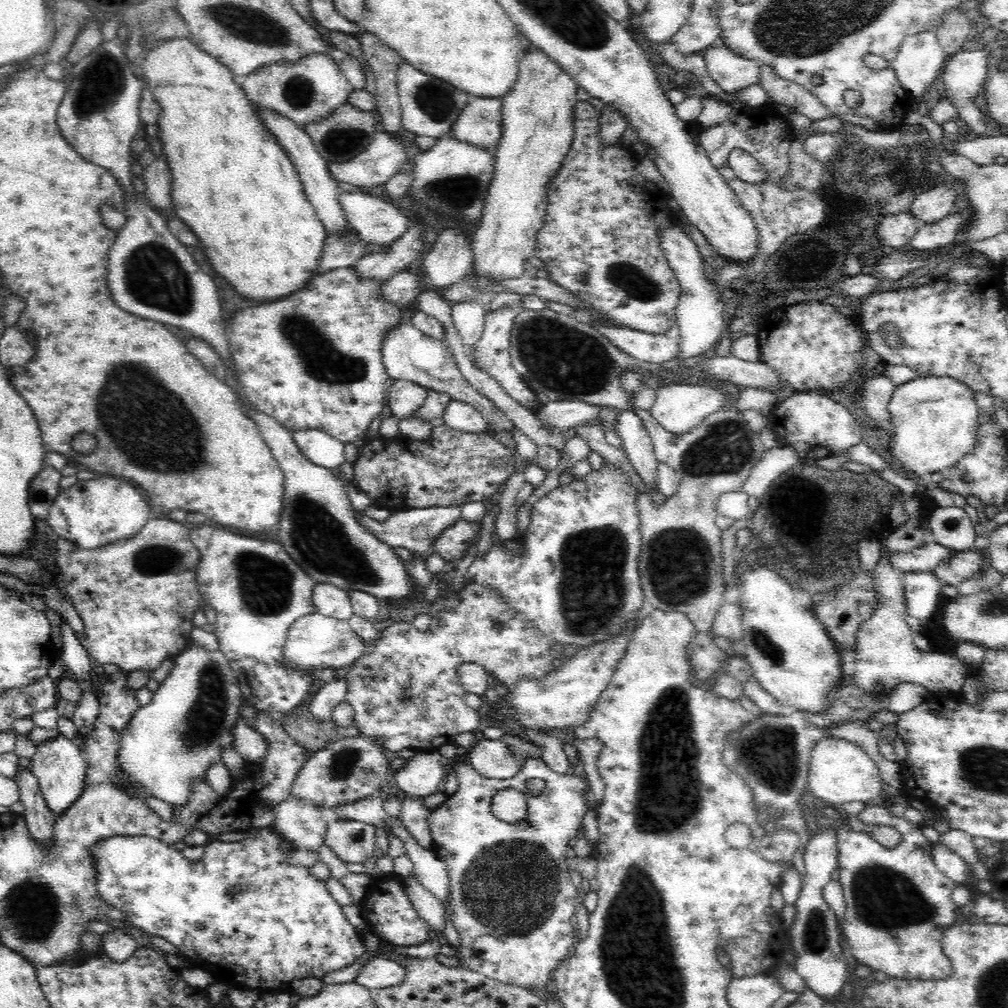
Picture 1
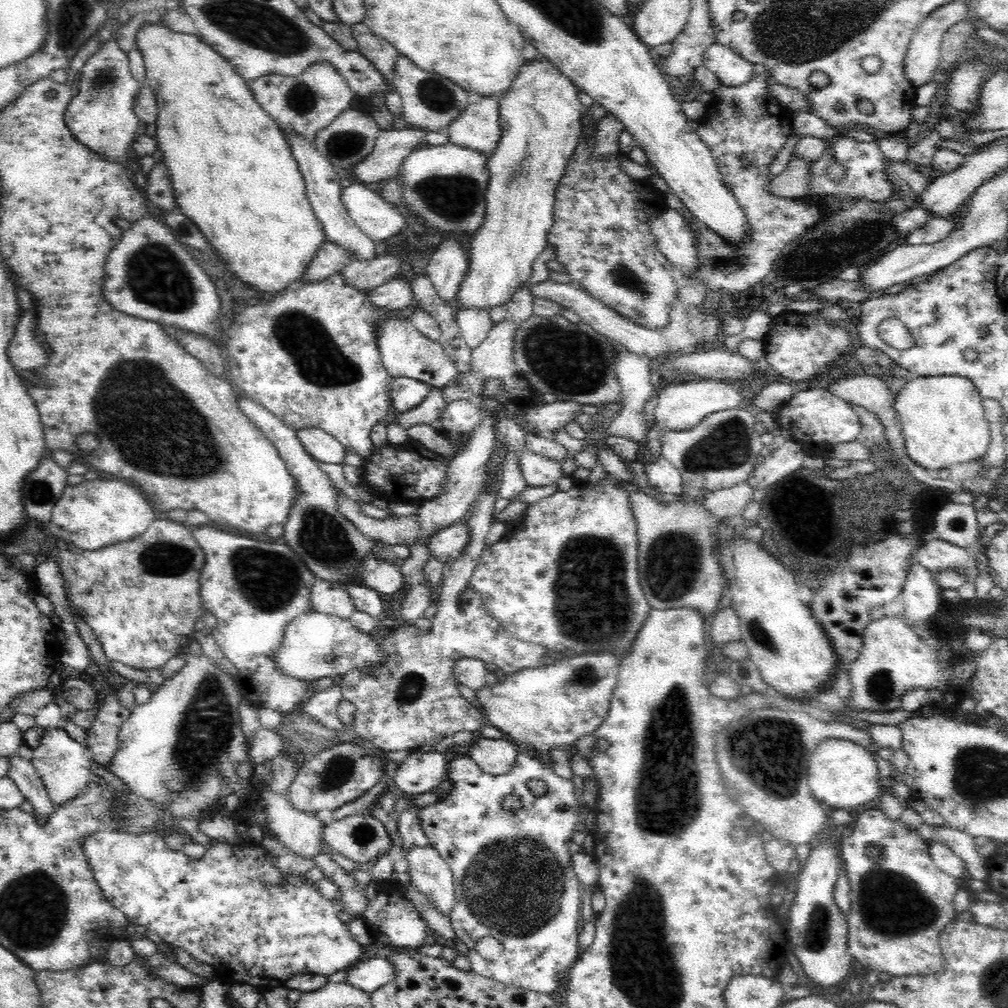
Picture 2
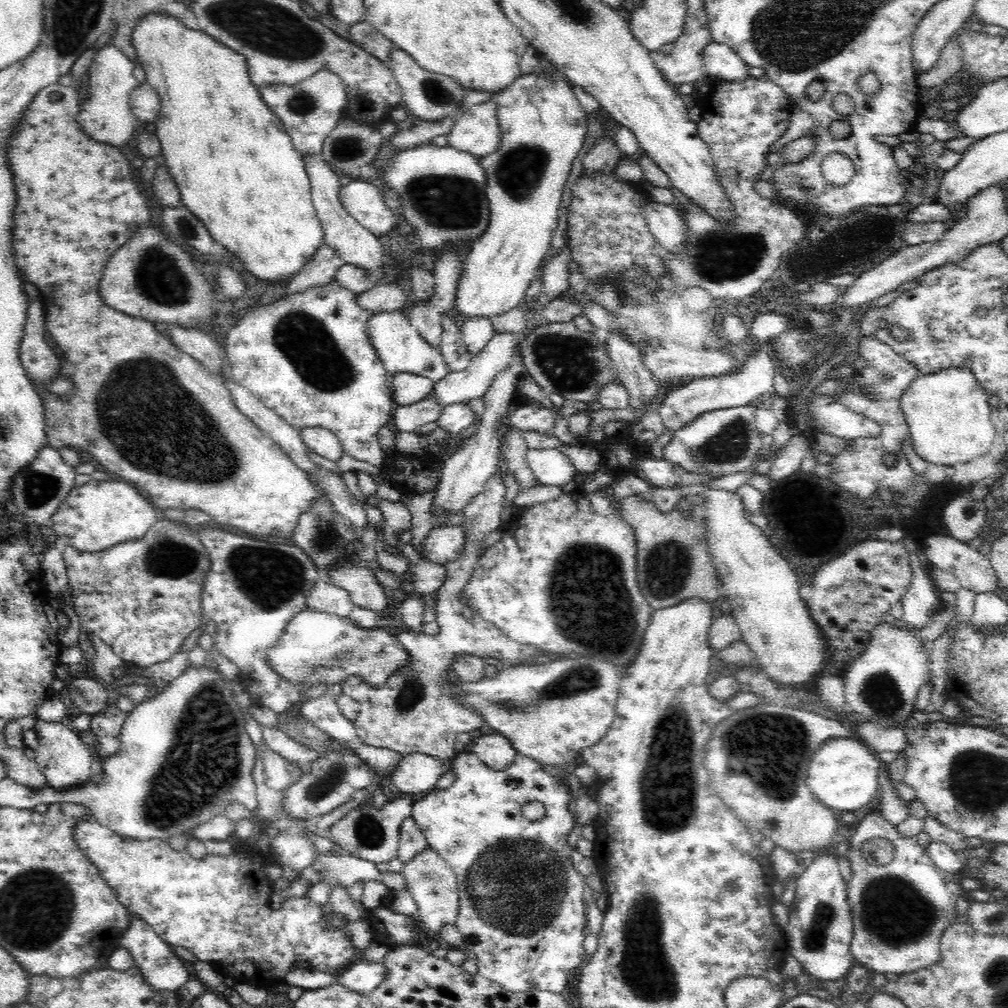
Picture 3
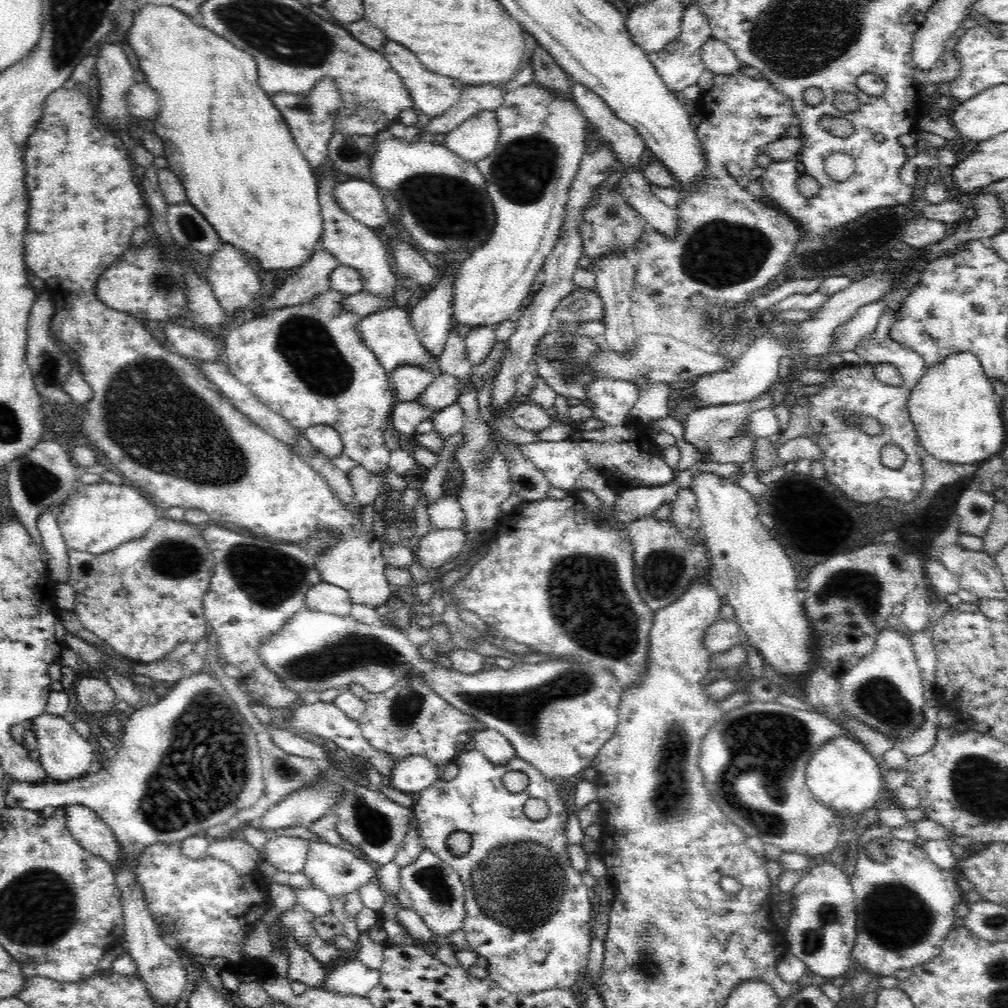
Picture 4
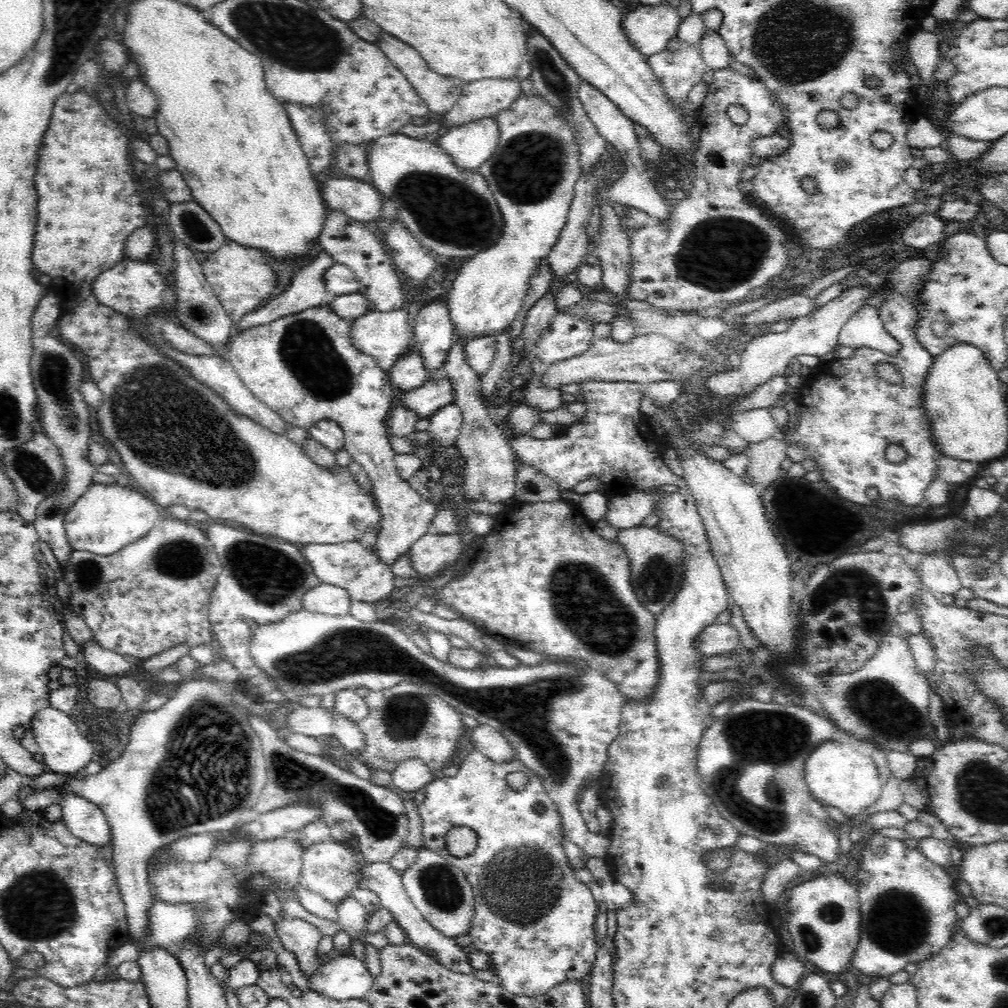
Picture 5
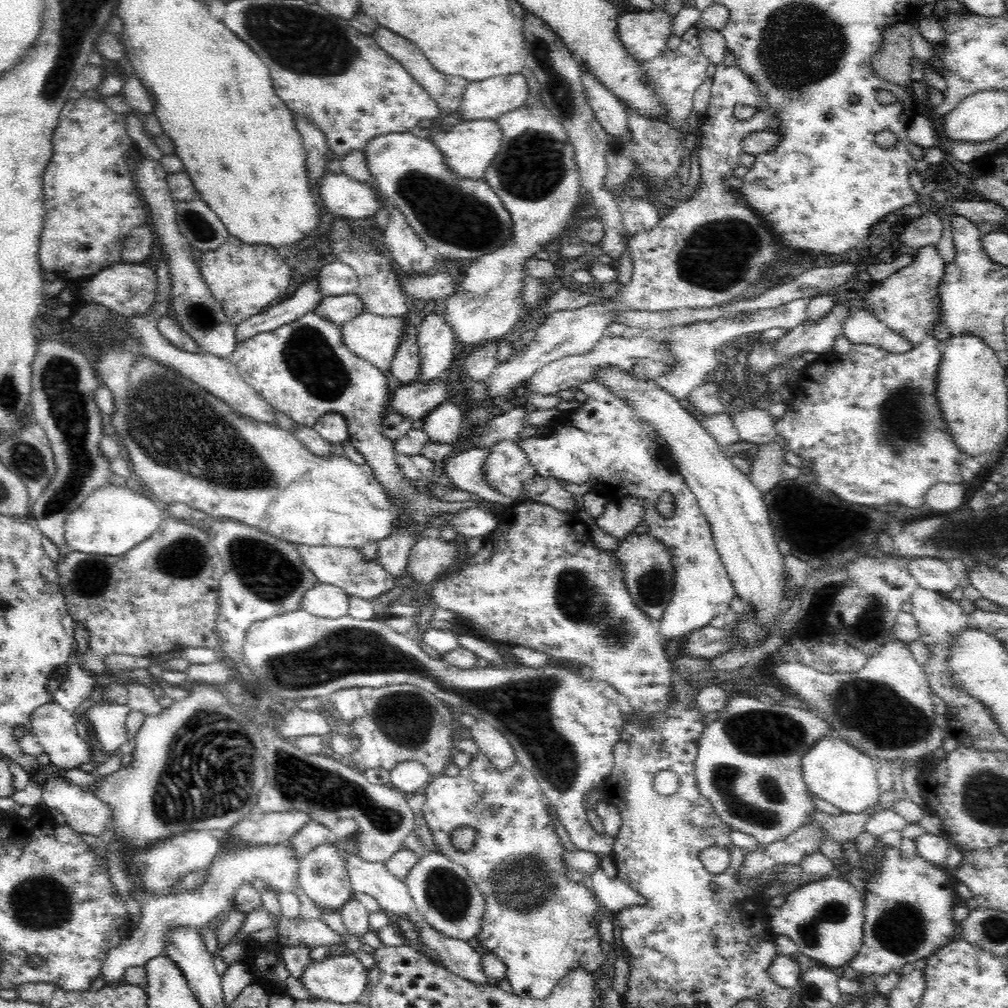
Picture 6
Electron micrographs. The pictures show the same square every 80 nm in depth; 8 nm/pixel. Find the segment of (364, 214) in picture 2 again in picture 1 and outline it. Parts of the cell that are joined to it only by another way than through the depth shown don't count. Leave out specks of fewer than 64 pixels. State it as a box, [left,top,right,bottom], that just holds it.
[338,190,408,245]

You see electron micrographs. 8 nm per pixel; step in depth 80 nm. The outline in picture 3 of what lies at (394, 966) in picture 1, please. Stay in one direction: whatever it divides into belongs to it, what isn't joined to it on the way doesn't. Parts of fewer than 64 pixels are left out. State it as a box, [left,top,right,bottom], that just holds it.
[335,960,386,994]

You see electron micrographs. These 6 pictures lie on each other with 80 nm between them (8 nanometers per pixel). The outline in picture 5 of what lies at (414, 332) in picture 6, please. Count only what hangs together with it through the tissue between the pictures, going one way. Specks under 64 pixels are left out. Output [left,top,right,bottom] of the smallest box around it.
[388,352,433,392]

